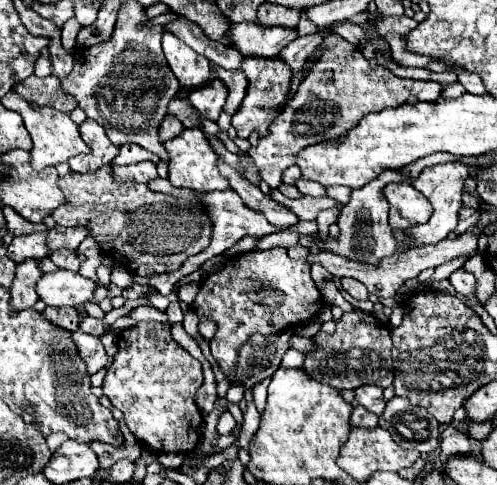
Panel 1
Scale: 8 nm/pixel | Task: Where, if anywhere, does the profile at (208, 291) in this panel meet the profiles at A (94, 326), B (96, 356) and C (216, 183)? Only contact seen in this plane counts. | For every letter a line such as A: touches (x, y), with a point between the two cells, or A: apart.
A: apart
B: apart
C: apart

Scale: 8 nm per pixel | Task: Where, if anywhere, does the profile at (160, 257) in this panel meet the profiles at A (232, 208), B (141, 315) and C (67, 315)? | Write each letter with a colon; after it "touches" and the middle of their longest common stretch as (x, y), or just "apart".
A: touches (191, 255)
B: apart
C: apart

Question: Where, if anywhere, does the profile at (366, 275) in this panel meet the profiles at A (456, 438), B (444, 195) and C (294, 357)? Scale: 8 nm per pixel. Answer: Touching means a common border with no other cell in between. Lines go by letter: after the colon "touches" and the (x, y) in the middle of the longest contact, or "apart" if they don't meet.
A: apart
B: touches (430, 243)
C: apart

